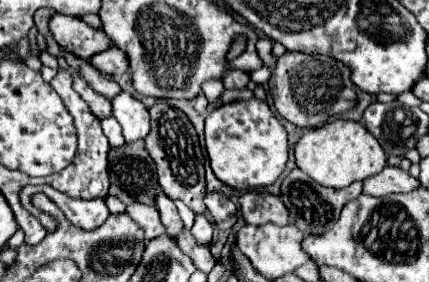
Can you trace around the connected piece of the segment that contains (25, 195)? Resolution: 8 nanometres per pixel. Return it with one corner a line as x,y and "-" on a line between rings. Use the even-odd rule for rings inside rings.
28,185
22,189
20,193
20,201
22,205
27,209
40,223
46,228
48,233
54,231
57,227
56,220
46,214
38,211
32,203
31,199
36,193
44,193
52,203
58,205
58,209
66,215
66,219
80,227
80,229
96,229
100,227
110,211
108,207
104,205
104,201
98,197
98,199
90,199
90,201
84,201
84,199
76,199
76,197
68,197
64,193
58,193
56,189
52,189
50,185

